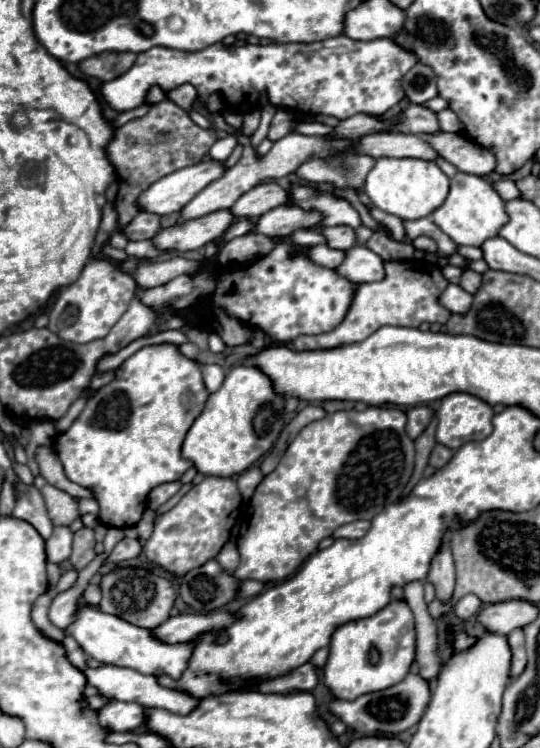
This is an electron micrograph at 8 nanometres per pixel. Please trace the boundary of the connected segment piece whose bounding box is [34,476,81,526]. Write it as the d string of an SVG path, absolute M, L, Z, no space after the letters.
M37 476L34 479L34 486L41 492L41 496L45 498L45 506L49 510L49 518L53 520L55 526L69 526L75 518L79 518L79 508L77 508L77 500L73 496L69 496L67 492L51 486L45 478Z

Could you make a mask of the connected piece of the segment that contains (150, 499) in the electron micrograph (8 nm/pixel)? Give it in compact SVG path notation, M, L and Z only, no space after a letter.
M175 480L175 482L167 482L167 484L159 484L157 488L153 488L147 496L147 506L157 510L161 504L165 504L177 490L181 488L181 482Z

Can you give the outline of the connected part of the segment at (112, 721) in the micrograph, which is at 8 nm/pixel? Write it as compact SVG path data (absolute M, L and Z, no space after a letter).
M113 702L99 710L99 722L113 732L137 730L145 724L145 708L137 702Z

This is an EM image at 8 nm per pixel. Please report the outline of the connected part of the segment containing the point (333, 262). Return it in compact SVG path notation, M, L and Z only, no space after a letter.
M311 246L311 248L303 248L303 250L309 252L309 256L315 264L321 264L327 268L337 268L345 260L345 250L335 250L329 246Z

